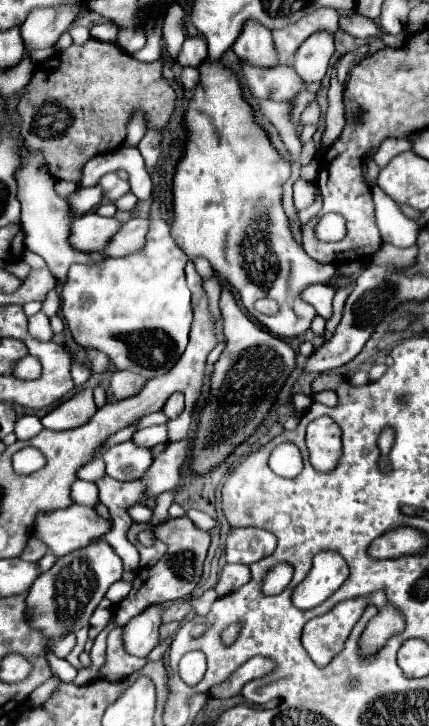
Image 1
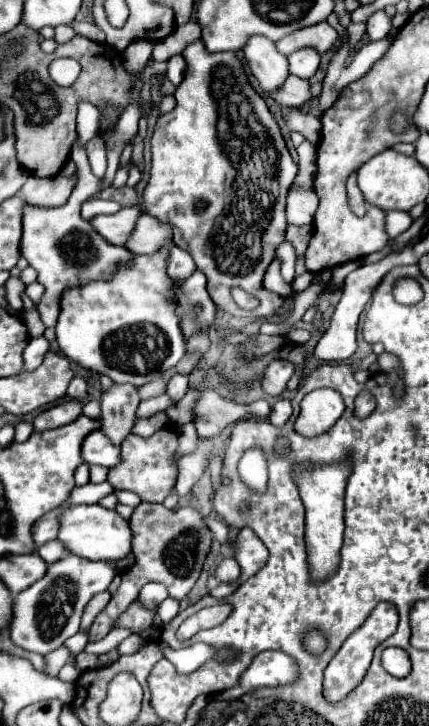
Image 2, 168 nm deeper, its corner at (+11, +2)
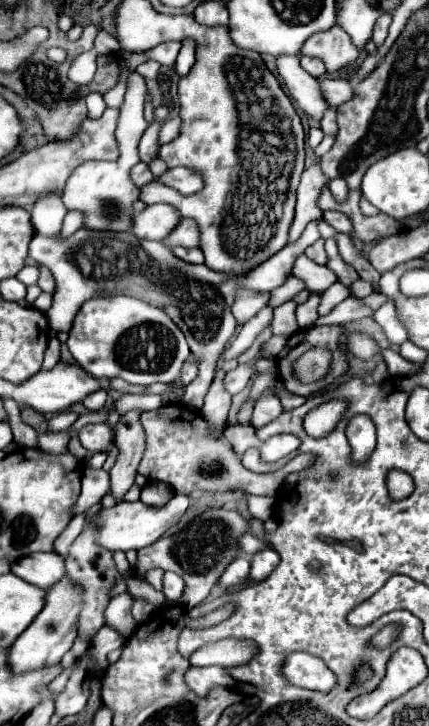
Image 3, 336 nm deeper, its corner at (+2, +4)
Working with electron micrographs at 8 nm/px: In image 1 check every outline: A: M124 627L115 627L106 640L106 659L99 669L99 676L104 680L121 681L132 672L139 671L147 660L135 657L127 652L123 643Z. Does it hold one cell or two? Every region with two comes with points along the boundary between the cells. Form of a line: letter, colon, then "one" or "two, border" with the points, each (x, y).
A: one

